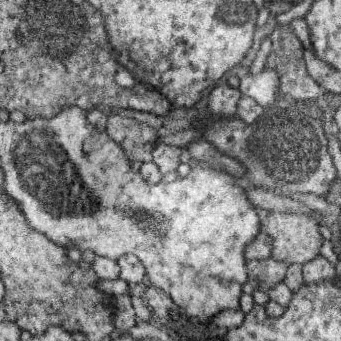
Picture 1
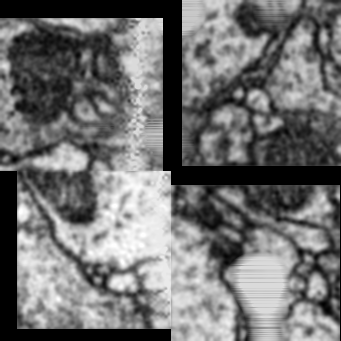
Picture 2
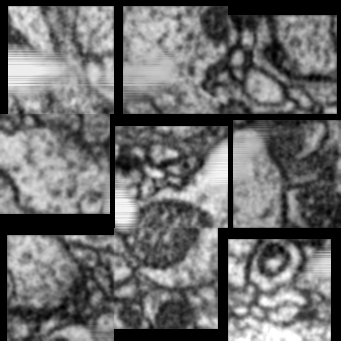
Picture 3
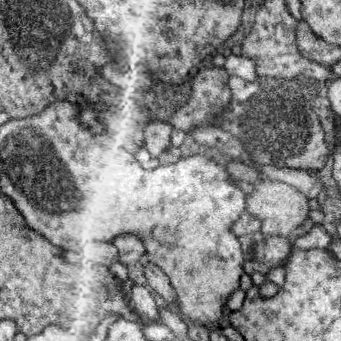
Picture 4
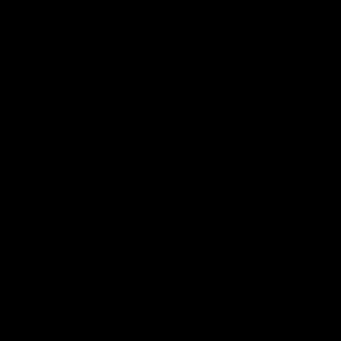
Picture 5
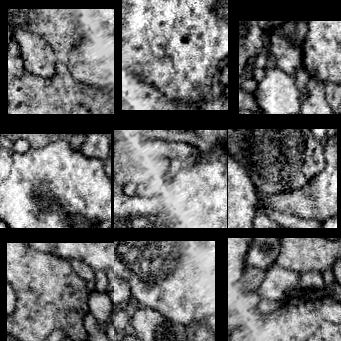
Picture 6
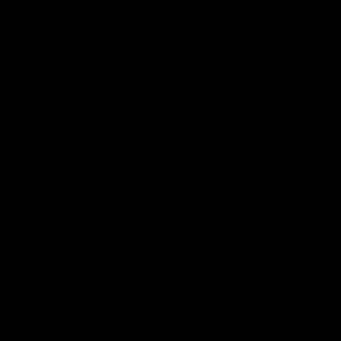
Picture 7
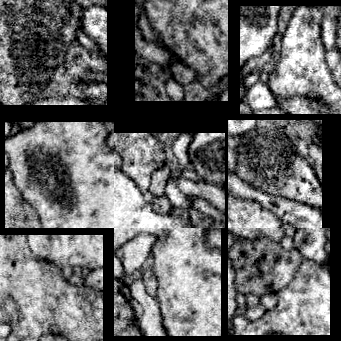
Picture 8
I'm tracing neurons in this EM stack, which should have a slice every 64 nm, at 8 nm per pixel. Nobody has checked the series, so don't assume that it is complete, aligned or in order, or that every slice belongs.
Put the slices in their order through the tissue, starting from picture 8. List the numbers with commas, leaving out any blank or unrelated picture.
8, 2, 4, 1, 6, 3

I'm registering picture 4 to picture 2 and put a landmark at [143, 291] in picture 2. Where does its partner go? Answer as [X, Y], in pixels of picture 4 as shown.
[125, 263]

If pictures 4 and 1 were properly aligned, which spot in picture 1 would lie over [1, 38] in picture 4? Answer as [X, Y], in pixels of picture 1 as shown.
[17, 38]

